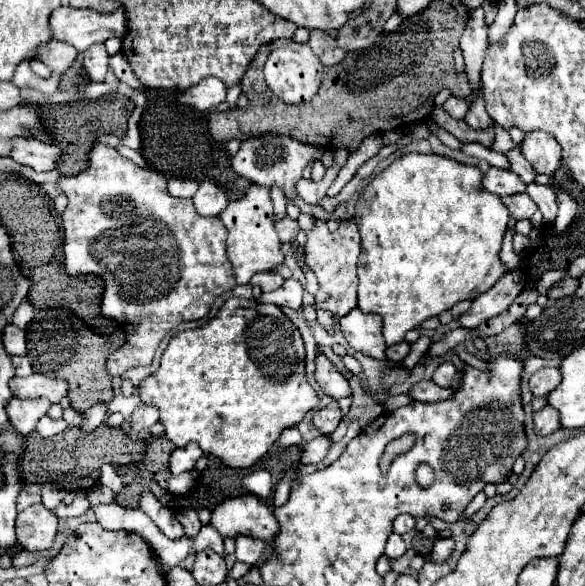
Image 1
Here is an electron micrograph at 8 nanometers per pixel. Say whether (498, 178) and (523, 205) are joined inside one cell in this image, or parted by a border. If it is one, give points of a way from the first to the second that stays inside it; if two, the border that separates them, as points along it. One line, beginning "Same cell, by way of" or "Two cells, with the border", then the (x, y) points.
Two cells, with the border (501, 198), (508, 195), (517, 195), (526, 192)

